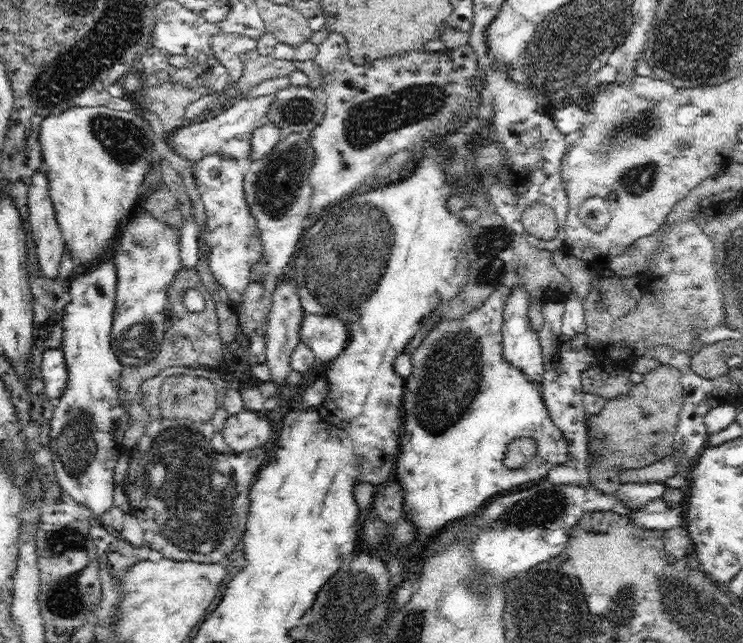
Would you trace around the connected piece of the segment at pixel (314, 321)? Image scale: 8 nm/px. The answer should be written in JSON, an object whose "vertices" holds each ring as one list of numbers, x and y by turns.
{"vertices":[[305,314,299,333,300,341,304,342,315,354,313,366,322,372,328,362,338,358,346,348,349,336,348,328,341,318,334,315]]}

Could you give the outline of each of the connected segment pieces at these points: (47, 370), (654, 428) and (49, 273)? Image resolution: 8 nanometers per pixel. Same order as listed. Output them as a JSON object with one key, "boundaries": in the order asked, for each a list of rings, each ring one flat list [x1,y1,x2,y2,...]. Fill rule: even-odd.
{"boundaries":[[[61,348,44,351,41,360,41,375,43,376,45,393,49,398,60,398,68,380,66,359]],[[660,364,650,373,643,376,643,381,629,388,625,395,605,401,599,413,589,415,587,422,588,480,592,487,604,494,612,494,622,489,619,479,622,470,642,468,654,464,657,460,670,455,673,451,673,436,679,421,682,408,683,388,681,372,671,364]],[[45,171,32,176,28,191,29,222,36,243,40,269,46,278,59,276,61,259,65,252,64,237,57,224,54,203,49,194]]]}

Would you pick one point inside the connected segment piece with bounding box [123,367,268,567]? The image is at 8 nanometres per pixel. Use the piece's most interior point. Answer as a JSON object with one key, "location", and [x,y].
{"location":[189,491]}

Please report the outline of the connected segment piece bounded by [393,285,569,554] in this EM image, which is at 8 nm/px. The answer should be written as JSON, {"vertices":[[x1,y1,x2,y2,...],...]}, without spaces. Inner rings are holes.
{"vertices":[[499,286,479,307,476,307,470,314,464,315,464,318,456,318,456,320,446,320,446,322,440,322,434,330,428,332,425,340,420,343,420,346,411,354,411,361,414,366,412,376,407,376,406,390,404,390,404,410,406,410,406,424,404,424,404,432,402,432,402,444,400,444,400,452,404,452,404,460,406,456,414,456,418,458,418,462,406,470,404,466,398,466,398,478,393,478,400,481,402,485,402,491,404,491,404,516,410,522,416,525,416,541,415,550,419,554,426,544,434,539,443,528,450,523,456,521,465,520,471,517,473,514,478,513,485,505,484,503,488,498,505,494,506,492,513,492,525,488,530,484,535,484,539,481,543,481,548,477,548,474,552,468,556,466,562,466,566,464,569,459,567,442,564,433,553,423,550,418,550,413,544,404,542,395,538,393,538,383,532,383,524,371,518,367,508,365,508,362,504,361,504,355,502,355,502,326,503,326,503,312,504,305,508,300,511,290,509,286],[520,437,534,438,536,441,536,454,534,458,527,462,522,469,511,470,504,464,503,460,506,454,506,449,511,440]]}

